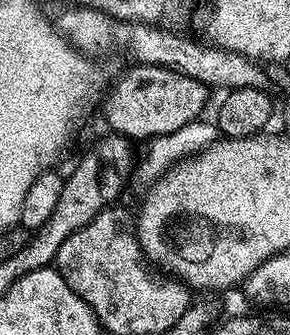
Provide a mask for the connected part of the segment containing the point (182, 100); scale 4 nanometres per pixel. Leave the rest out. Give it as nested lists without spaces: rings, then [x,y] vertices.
[[[158,65],[132,66],[117,82],[108,86],[104,94],[105,121],[114,134],[130,139],[145,137],[152,139],[178,131],[192,121],[198,120],[205,109],[205,100],[211,96],[210,90],[203,83],[183,75],[179,71],[171,71]]]

